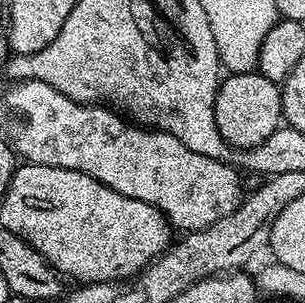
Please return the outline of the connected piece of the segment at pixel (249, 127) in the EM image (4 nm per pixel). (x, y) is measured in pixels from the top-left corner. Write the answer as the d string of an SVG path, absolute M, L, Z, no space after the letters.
M247 71L241 75L229 74L221 82L216 91L216 97L212 100L214 105L214 121L218 125L218 133L231 147L243 149L245 147L257 147L266 142L270 133L274 133L282 123L282 101L280 100L281 84L262 77L256 71Z

